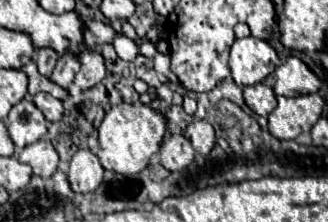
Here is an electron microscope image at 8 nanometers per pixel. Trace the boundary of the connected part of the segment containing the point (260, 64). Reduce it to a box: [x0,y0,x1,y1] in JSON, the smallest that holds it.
[230,39,280,87]

